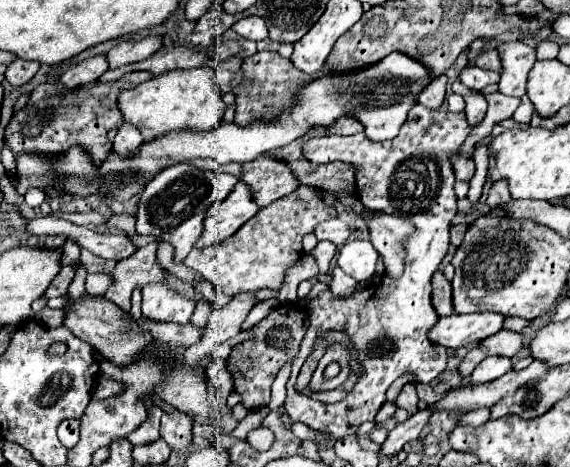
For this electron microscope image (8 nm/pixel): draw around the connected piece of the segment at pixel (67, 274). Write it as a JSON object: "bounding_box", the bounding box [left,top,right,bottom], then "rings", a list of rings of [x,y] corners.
{"bounding_box":[42,265,75,300],"rings":[[[63,265],[60,273],[51,282],[42,297],[49,300],[54,297],[65,296],[68,293],[75,272],[75,266]]]}

